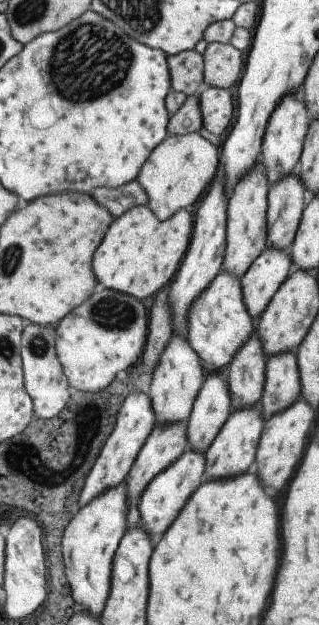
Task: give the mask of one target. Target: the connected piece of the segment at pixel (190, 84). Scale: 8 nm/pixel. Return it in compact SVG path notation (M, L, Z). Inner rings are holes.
M184 50L166 56L169 73L169 87L185 96L198 95L207 85L203 81L203 55L192 50Z

